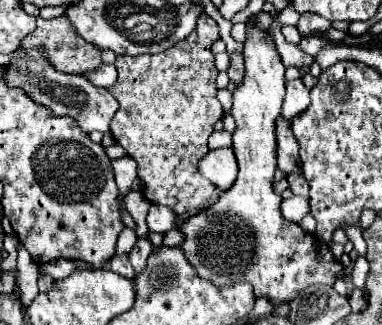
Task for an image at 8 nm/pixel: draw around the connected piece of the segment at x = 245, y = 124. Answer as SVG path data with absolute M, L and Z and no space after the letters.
M246 22L246 40L244 40L244 78L234 90L234 104L230 114L236 120L234 130L234 152L238 160L238 178L234 186L220 194L218 202L212 204L208 210L188 218L182 222L180 230L186 234L186 242L182 244L182 250L188 254L188 260L196 270L200 272L200 278L208 278L216 282L218 286L232 286L236 282L248 282L254 288L254 294L266 296L272 304L280 304L286 300L296 298L304 288L312 284L328 284L332 286L338 276L344 276L342 264L332 256L328 244L322 246L322 242L314 236L304 232L298 224L288 222L280 214L280 202L282 198L272 188L272 178L276 170L276 136L274 136L274 122L280 116L282 100L284 100L284 72L286 66L282 64L282 58L276 50L274 36L270 30L260 30L256 22Z

